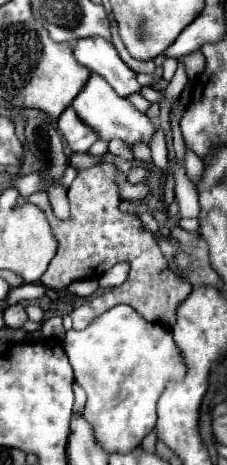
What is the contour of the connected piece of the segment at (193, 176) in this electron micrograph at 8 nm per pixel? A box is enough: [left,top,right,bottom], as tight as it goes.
[185,151,203,185]

